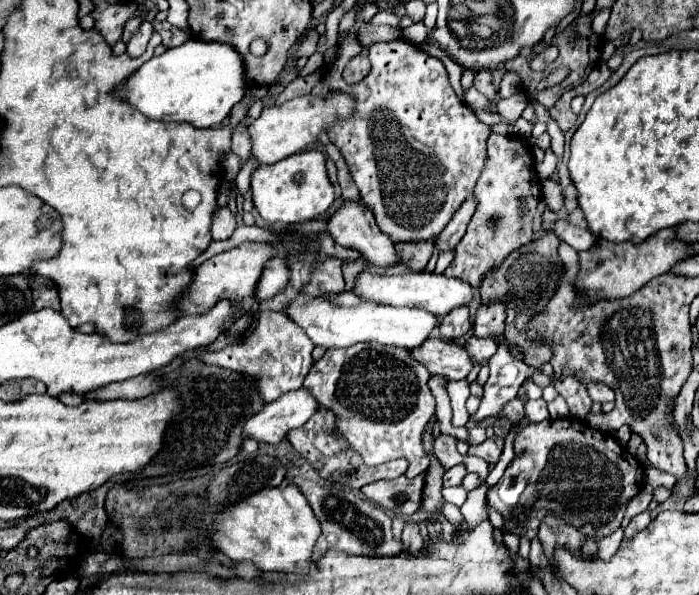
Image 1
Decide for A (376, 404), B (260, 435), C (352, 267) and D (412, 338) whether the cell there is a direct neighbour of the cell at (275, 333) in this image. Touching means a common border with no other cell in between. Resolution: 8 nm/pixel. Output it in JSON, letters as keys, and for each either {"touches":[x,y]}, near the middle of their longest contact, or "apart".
{"A":{"touches":[307,374]},"B":{"touches":[283,394]},"C":"apart","D":{"touches":[299,327]}}

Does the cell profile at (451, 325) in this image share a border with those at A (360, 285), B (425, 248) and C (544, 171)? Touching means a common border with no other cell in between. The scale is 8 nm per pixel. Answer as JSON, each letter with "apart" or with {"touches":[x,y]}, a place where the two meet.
{"A":{"touches":[452,309]},"B":"apart","C":"apart"}

